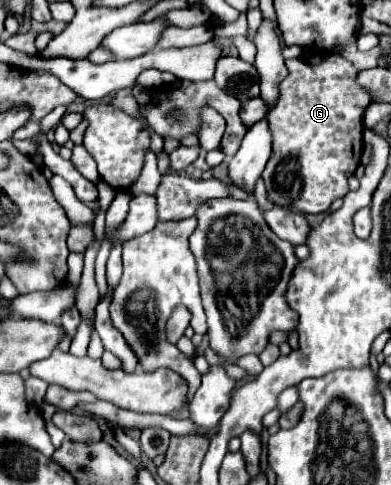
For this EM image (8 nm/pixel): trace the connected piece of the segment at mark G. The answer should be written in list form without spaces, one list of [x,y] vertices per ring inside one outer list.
[[[329,55],[317,65],[305,59],[289,59],[287,69],[289,75],[285,83],[281,83],[279,103],[269,113],[273,155],[263,171],[263,179],[267,185],[267,195],[275,201],[275,205],[293,207],[293,211],[301,213],[323,213],[335,199],[345,197],[349,191],[347,179],[355,173],[363,151],[363,125],[359,123],[363,121],[367,105],[373,103],[373,95],[357,83],[359,69],[341,59],[341,55]]]

